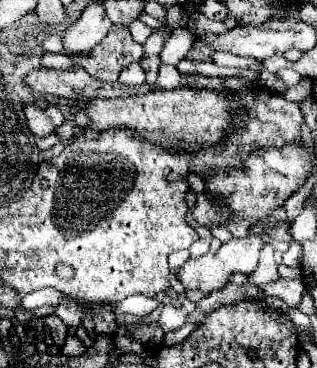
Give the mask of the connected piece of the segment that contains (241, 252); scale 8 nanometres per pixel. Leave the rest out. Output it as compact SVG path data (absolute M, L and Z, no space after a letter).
M266 218L264 222L260 224L254 224L250 230L248 230L248 236L246 238L232 238L230 242L222 244L222 248L216 252L216 254L204 254L200 258L192 258L180 268L180 282L188 288L188 290L202 290L202 292L214 292L214 290L220 290L226 282L228 282L228 276L234 274L234 272L242 272L242 274L252 274L256 268L258 268L258 260L260 260L260 250L264 244L268 244L270 240L270 230L278 224L276 218Z

